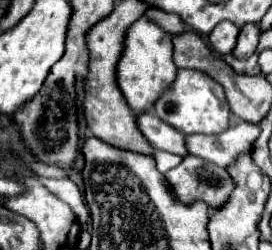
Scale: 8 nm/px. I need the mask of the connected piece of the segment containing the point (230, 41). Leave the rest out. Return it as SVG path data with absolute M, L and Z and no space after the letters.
M218 23L214 27L214 31L208 35L210 39L210 45L220 53L220 55L226 55L234 49L236 45L236 37L238 37L238 27L234 23Z

